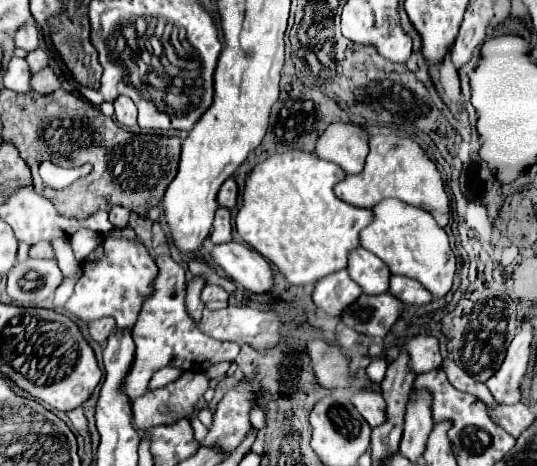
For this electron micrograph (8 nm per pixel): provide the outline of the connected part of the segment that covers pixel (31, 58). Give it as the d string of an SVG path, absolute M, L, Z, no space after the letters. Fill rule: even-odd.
M36 48L32 52L26 54L26 62L30 66L30 70L42 70L44 66L48 66L48 50L46 48Z

